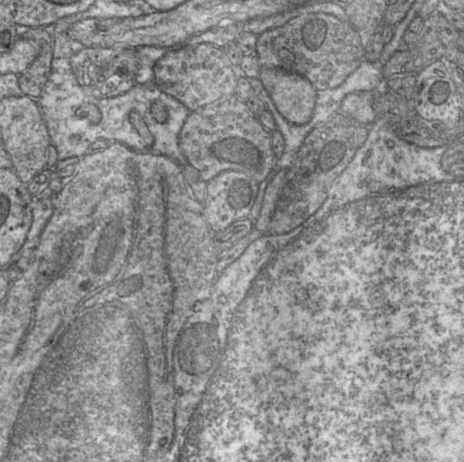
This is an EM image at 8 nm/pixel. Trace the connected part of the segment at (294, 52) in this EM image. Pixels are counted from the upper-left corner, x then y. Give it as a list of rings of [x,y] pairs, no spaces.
[[[327,13],[299,16],[258,36],[256,56],[261,68],[280,69],[307,79],[317,91],[340,86],[365,61],[365,47],[348,21]]]

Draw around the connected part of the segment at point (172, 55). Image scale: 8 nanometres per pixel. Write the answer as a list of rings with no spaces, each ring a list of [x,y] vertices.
[[[209,43],[169,48],[154,66],[154,83],[191,112],[235,95],[241,74],[233,67],[224,50]]]

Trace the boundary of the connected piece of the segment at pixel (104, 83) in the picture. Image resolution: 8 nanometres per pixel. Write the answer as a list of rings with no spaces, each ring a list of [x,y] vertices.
[[[82,47],[71,57],[71,68],[85,92],[96,98],[111,98],[128,92],[136,83],[139,68],[137,49]]]

